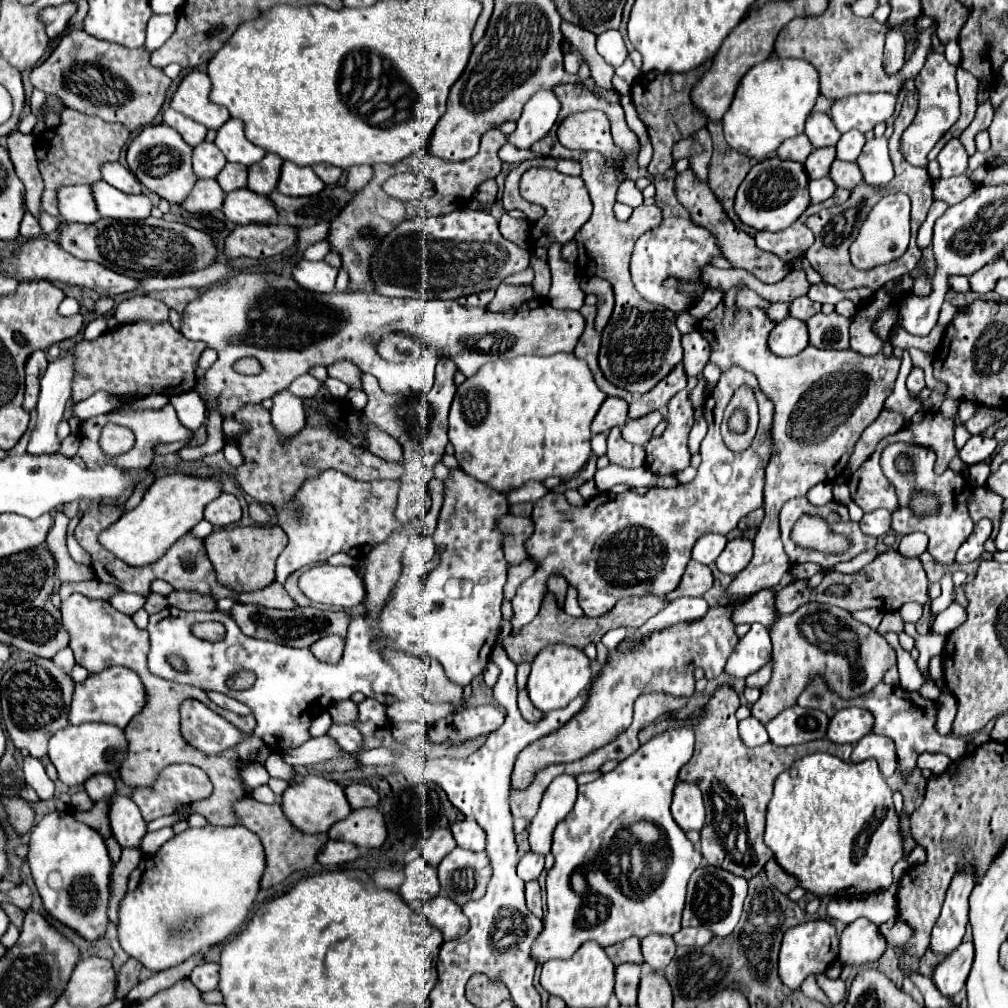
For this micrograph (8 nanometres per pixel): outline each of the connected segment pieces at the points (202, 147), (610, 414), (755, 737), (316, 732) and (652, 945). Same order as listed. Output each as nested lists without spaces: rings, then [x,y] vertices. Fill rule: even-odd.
[[[202,141],[200,145],[194,147],[192,163],[194,163],[194,173],[198,179],[214,179],[224,169],[226,157],[214,143]]]
[[[608,397],[592,421],[592,433],[608,433],[612,427],[622,427],[628,419],[628,403],[620,397]]]
[[[752,715],[748,719],[744,719],[744,721],[740,721],[738,729],[740,729],[740,737],[742,737],[744,745],[748,745],[748,747],[756,747],[756,745],[762,745],[762,743],[770,741],[764,723],[760,723]]]
[[[322,711],[314,721],[312,721],[312,725],[310,725],[310,737],[322,737],[322,735],[326,735],[326,731],[328,731],[328,727],[330,727],[330,713],[328,711]]]
[[[648,935],[642,939],[642,955],[654,971],[664,969],[676,953],[676,943],[668,935]]]

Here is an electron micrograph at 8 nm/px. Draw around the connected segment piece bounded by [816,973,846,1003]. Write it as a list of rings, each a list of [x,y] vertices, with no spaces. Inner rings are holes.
[[[820,973],[820,975],[816,975],[816,977],[818,977],[818,983],[820,983],[822,991],[828,995],[828,999],[830,999],[832,1003],[840,1003],[840,1001],[844,999],[846,989],[844,989],[844,981],[842,981],[842,979],[832,981],[832,979],[828,979],[824,973]]]

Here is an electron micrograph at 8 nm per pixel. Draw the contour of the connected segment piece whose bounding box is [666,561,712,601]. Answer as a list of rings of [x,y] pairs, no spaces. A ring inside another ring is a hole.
[[[690,561],[686,571],[684,571],[684,577],[680,581],[680,585],[670,593],[666,595],[666,599],[676,599],[676,597],[702,597],[708,589],[712,587],[712,571],[708,565],[702,565],[698,561]]]

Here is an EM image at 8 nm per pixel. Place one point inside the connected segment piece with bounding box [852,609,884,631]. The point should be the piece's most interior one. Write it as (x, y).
(872, 618)

